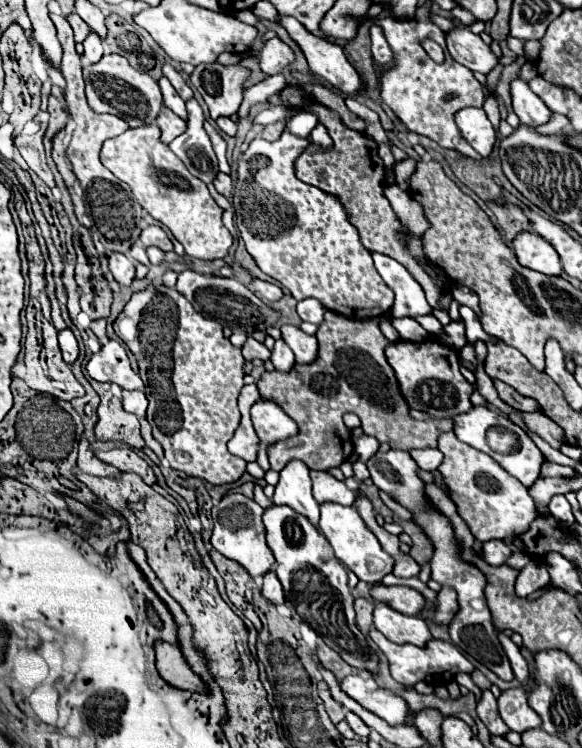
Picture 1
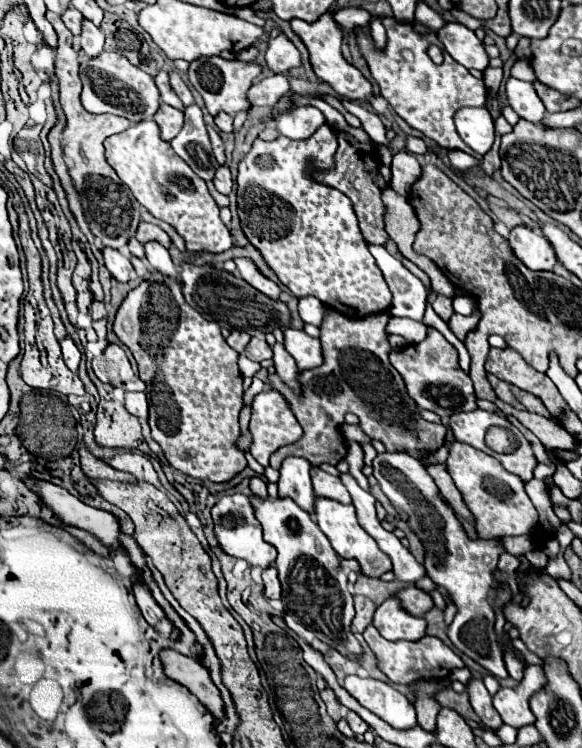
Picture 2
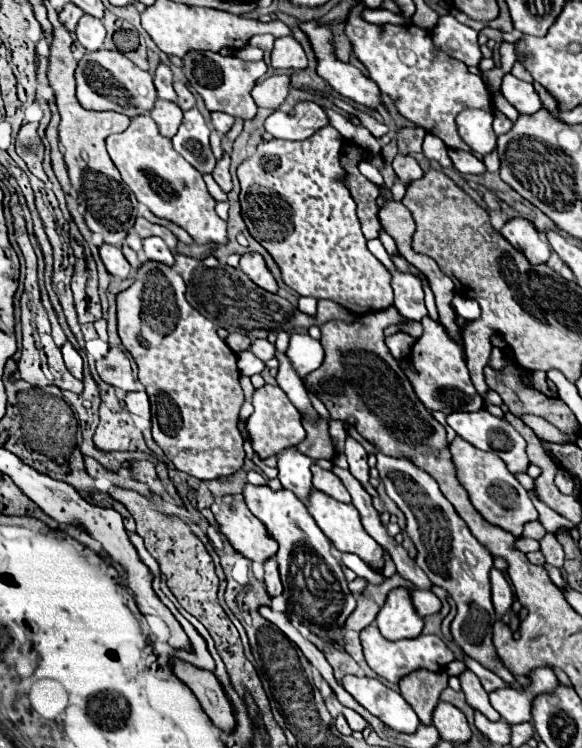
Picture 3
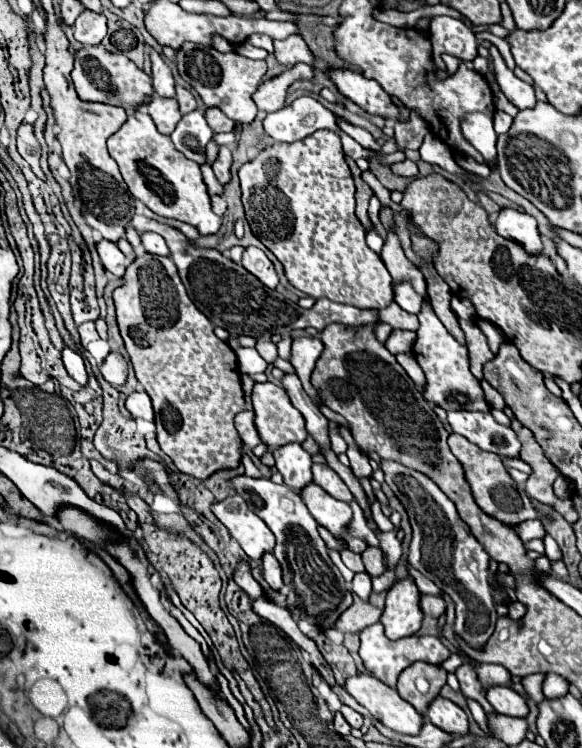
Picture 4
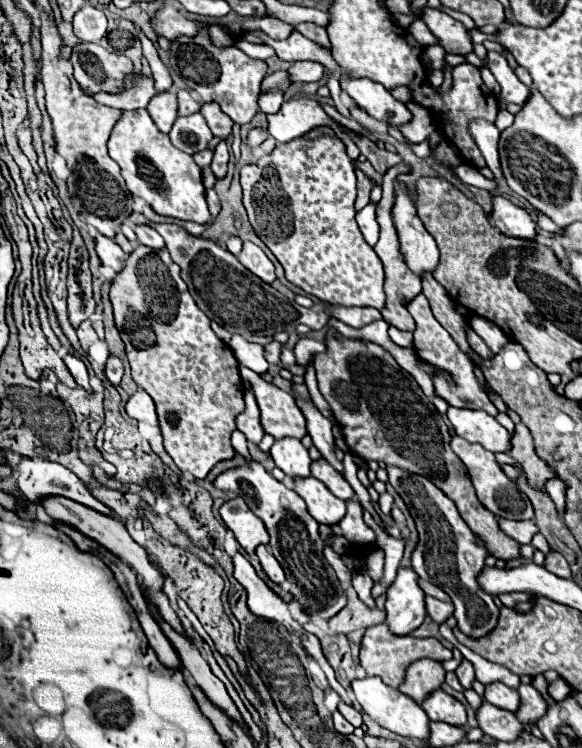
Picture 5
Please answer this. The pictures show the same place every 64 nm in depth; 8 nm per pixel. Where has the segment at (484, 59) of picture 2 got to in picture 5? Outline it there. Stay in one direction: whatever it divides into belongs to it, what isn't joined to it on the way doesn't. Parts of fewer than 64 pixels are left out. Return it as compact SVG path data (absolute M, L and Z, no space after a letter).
M424 8L422 20L430 28L430 32L438 38L440 46L446 52L460 54L460 56L466 56L472 52L474 44L472 44L468 30L462 26L462 22L458 22L458 20L450 18L448 14L434 10L434 8Z

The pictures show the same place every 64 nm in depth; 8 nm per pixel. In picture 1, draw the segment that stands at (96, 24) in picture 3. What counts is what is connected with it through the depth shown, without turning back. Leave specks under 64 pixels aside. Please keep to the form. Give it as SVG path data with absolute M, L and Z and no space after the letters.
M90 32L90 36L84 40L84 58L90 64L96 64L104 54L104 42L100 36L96 36L94 32Z

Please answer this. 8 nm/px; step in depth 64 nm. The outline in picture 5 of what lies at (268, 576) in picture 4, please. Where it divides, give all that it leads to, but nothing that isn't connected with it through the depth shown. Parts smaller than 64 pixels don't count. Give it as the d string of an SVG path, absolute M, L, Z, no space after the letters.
M258 546L256 556L260 558L260 564L262 564L262 568L264 568L266 576L268 576L274 584L282 584L282 582L286 580L282 566L280 566L280 564L278 564L278 560L272 556L272 552L270 552L270 548L268 548L268 546Z

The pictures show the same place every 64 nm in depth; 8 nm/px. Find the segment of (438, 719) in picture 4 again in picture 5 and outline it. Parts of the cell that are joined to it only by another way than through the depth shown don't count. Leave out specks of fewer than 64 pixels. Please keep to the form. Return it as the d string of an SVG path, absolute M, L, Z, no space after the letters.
M436 690L434 694L430 694L424 700L422 710L428 714L428 718L432 722L446 722L450 726L460 726L460 728L466 726L466 710L464 710L464 706L456 698L448 696L442 690Z

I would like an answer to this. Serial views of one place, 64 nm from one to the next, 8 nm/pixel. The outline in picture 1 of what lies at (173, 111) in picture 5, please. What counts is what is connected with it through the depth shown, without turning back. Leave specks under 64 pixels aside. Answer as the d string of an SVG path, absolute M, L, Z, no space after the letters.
M162 108L162 112L160 112L160 116L158 116L158 126L160 126L160 130L162 130L162 142L164 144L170 144L176 136L180 136L184 130L186 130L186 122L180 118L180 116L176 116L170 108Z

